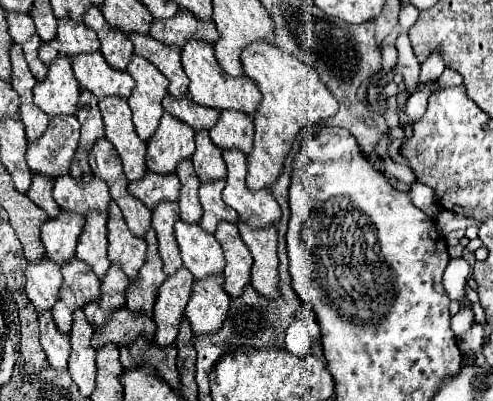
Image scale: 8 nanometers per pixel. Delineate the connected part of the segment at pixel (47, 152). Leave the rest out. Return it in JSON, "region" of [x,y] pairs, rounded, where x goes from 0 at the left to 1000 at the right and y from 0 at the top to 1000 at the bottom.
{"region":[[[116,287],[99,297],[95,327],[55,357],[55,411],[67,431],[116,441],[140,431],[140,406],[160,352],[160,302],[152,287]]]}

